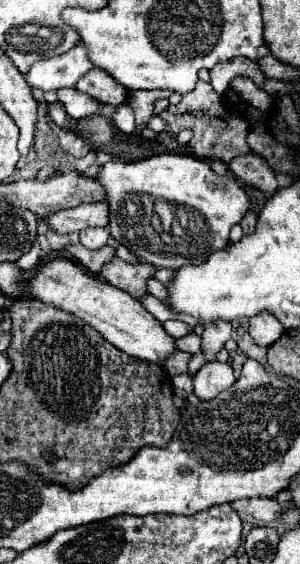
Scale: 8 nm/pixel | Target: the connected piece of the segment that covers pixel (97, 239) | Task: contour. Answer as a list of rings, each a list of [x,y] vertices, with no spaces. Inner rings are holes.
[[[97,226],[97,228],[85,228],[85,230],[79,232],[79,236],[81,236],[81,244],[83,244],[85,248],[89,248],[89,250],[101,248],[101,246],[105,246],[107,240],[109,240],[107,228],[99,228],[99,226]]]

